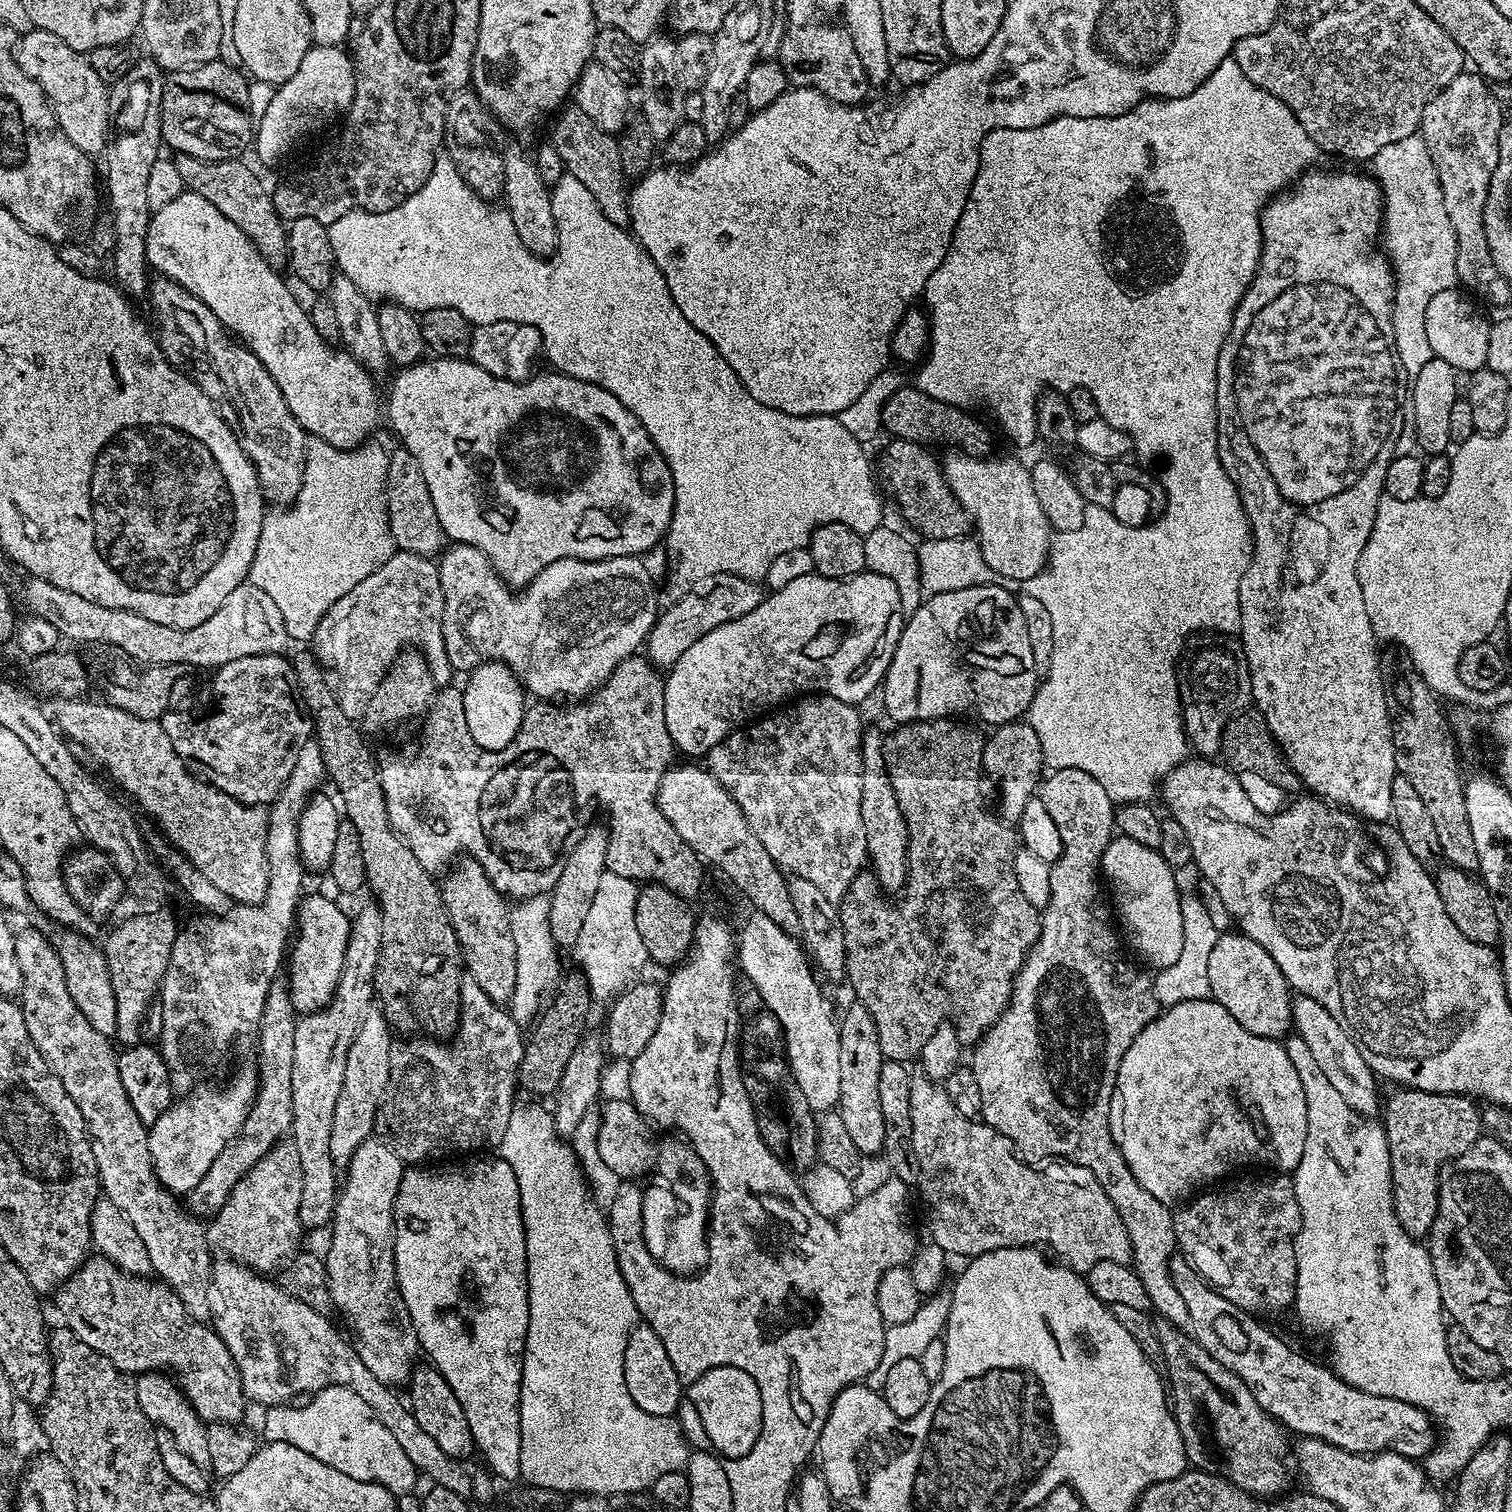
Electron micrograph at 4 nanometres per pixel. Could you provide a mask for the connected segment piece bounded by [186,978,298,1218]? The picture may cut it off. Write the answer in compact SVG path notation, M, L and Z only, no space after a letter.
M277 978L266 994L266 1006L260 1015L258 1033L260 1032L260 1053L256 1056L254 1067L258 1073L256 1097L252 1103L246 1122L240 1127L240 1133L214 1158L214 1166L198 1186L187 1193L186 1207L194 1216L211 1218L222 1210L226 1198L238 1186L238 1182L267 1152L292 1131L292 1071L294 1070L294 1030L298 1014L290 1002L285 981Z

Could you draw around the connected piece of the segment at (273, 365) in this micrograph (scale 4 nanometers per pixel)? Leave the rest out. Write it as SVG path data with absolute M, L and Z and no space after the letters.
M185 190L181 196L174 198L174 202L169 202L166 206L162 206L162 210L152 213L152 221L146 230L146 258L148 267L153 273L159 274L163 279L173 280L178 286L182 286L190 294L197 296L203 304L210 306L210 310L214 310L218 322L222 322L224 329L245 348L250 349L258 358L258 362L262 362L262 366L266 366L266 370L270 370L270 378L274 378L274 382L278 382L278 386L282 390L282 398L286 398L286 406L290 406L290 414L294 414L294 418L298 418L298 422L309 437L316 436L312 438L335 448L356 448L371 437L368 435L375 430L376 423L380 420L380 392L376 389L375 382L372 381L375 380L373 373L369 372L367 367L361 364L351 352L341 350L322 340L318 331L314 330L305 305L302 306L296 301L295 294L284 285L284 280L280 277L281 273L277 269L271 268L266 262L266 258L262 258L262 254L258 254L254 242L250 238L246 238L243 230L234 226L234 222L230 222L230 218L226 218L226 214L221 214L216 207L210 206L210 202L206 202L206 198L202 198L202 194L194 194Z

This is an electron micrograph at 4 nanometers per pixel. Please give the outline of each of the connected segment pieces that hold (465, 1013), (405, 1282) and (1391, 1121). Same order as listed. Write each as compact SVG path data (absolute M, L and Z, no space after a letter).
M465 978L460 982L460 1025L455 1036L447 1042L435 1038L400 1039L390 1050L390 1082L376 1115L375 1131L379 1139L405 1162L428 1162L431 1156L447 1157L444 1156L447 1152L472 1154L475 1148L495 1149L500 1145L517 1103L520 1063L526 1043L525 1033L513 1020L511 1011L493 1002L478 982Z
M464 1158L461 1164L444 1164L448 1162L440 1162L437 1168L428 1168L432 1166L408 1166L404 1169L404 1177L398 1186L398 1194L394 1202L394 1226L396 1227L396 1237L394 1238L394 1262L396 1263L396 1281L400 1287L402 1294L402 1302L406 1302L406 1310L410 1314L410 1318L414 1322L414 1330L418 1334L418 1342L420 1343L420 1351L426 1357L429 1356L431 1363L442 1374L442 1378L446 1378L446 1382L450 1382L450 1390L454 1390L454 1394L458 1397L458 1402L462 1402L462 1411L466 1413L466 1422L470 1425L470 1434L474 1438L475 1446L479 1455L483 1455L491 1470L505 1482L516 1482L521 1479L520 1468L520 1451L521 1451L521 1423L519 1422L519 1400L520 1400L520 1383L522 1382L524 1343L527 1336L527 1322L530 1321L530 1306L528 1305L528 1263L526 1262L526 1234L524 1233L524 1223L522 1222L522 1210L520 1209L520 1195L518 1194L518 1178L514 1178L514 1170L510 1166L510 1162L499 1158L493 1160L472 1160L476 1158Z
M1401 1087L1392 1097L1387 1097L1382 1108L1382 1123L1386 1142L1390 1150L1390 1170L1392 1171L1392 1201L1398 1222L1406 1234L1413 1238L1424 1238L1431 1233L1432 1224L1436 1221L1438 1208L1438 1182L1440 1169L1449 1160L1466 1154L1474 1142L1482 1135L1482 1112L1475 1099L1449 1094L1447 1092L1420 1092L1417 1088Z

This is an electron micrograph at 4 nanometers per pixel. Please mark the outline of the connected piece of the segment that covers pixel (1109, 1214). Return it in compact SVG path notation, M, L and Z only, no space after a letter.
M923 1074L913 1075L910 1082L910 1122L912 1123L912 1145L914 1146L914 1154L918 1154L918 1166L920 1167L918 1191L924 1195L924 1204L928 1207L928 1228L932 1231L930 1240L931 1243L937 1244L947 1252L949 1257L964 1256L963 1258L971 1258L994 1250L1002 1250L1003 1248L1043 1246L1045 1249L1052 1248L1053 1253L1051 1252L1051 1255L1058 1258L1059 1263L1063 1264L1065 1268L1073 1268L1073 1270L1081 1274L1089 1272L1098 1262L1132 1264L1130 1234L1126 1234L1126 1226L1122 1226L1122 1218L1118 1218L1118 1210L1114 1210L1114 1202L1110 1202L1106 1190L1102 1190L1098 1178L1094 1178L1094 1174L1090 1174L1090 1170L1086 1170L1077 1164L1052 1162L1049 1163L1052 1165L1049 1166L1048 1172L1039 1172L1034 1165L1023 1164L1019 1160L1021 1157L1018 1155L1016 1145L1013 1144L1010 1138L1006 1138L1006 1134L994 1130L989 1124L985 1124L979 1119L971 1120L962 1114L958 1114L954 1102L950 1102L950 1098L943 1086L929 1080Z

